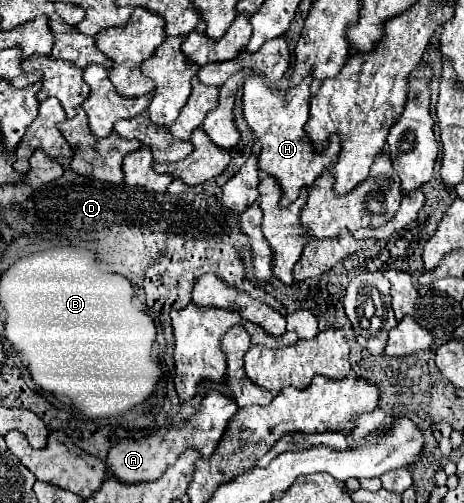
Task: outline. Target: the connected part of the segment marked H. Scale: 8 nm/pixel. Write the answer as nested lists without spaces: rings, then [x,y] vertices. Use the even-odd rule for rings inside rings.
[[[251,76],[243,86],[243,118],[255,136],[255,142],[261,144],[259,152],[259,170],[273,176],[281,188],[279,204],[289,206],[299,198],[301,188],[309,188],[325,170],[333,166],[339,154],[339,138],[331,138],[331,146],[315,152],[313,144],[305,136],[305,122],[309,116],[309,88],[311,78],[305,78],[299,86],[289,88],[289,92],[273,90],[259,76]]]

